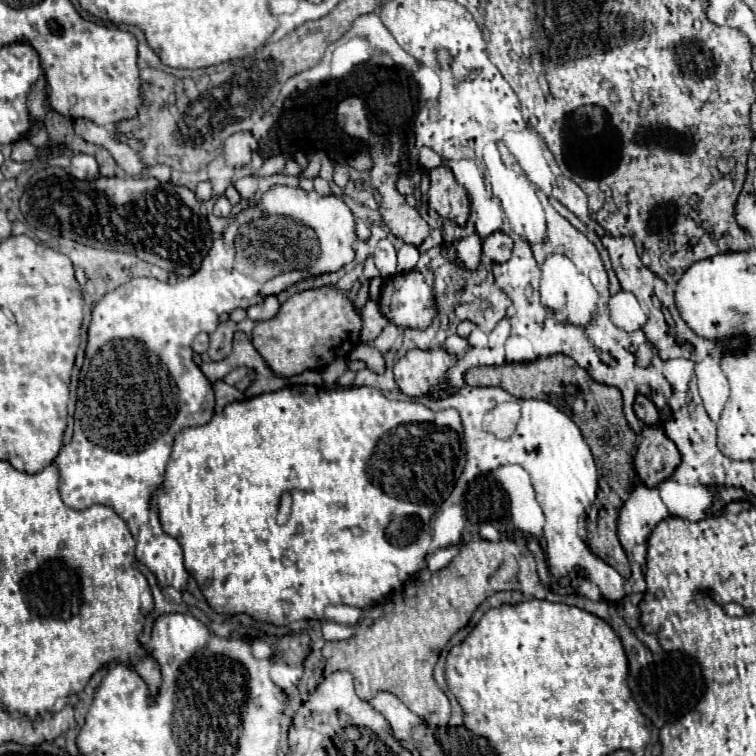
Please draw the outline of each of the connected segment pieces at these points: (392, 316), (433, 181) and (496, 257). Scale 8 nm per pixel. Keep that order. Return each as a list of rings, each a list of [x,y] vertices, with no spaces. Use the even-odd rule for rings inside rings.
[[[418,270],[412,272],[402,272],[392,278],[387,279],[381,289],[379,298],[380,310],[382,314],[396,326],[400,328],[416,328],[416,330],[426,330],[434,316],[438,314],[438,298],[432,292],[432,286],[426,282],[424,274]]]
[[[438,166],[430,170],[430,190],[428,206],[436,210],[442,218],[448,218],[464,226],[470,218],[470,200],[466,188],[456,182],[448,166]]]
[[[498,230],[498,232],[494,232],[492,236],[488,236],[482,242],[482,254],[488,260],[492,260],[492,262],[502,264],[502,262],[510,260],[510,256],[512,256],[512,244],[514,244],[514,240],[508,234]]]

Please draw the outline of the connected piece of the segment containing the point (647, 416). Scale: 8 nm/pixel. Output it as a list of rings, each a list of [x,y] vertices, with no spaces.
[[[636,396],[636,402],[634,402],[634,412],[636,416],[646,424],[646,426],[656,426],[660,424],[660,414],[658,414],[658,408],[652,404],[650,398],[646,396]]]

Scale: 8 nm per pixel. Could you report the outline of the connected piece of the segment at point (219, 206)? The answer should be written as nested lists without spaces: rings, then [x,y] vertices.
[[[224,194],[218,196],[214,204],[214,216],[230,216],[230,210],[232,210],[232,204],[228,202],[228,198]]]

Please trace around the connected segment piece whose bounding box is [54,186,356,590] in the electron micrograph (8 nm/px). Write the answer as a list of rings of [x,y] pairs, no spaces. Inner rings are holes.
[[[272,186],[268,192],[262,194],[262,198],[252,206],[248,208],[248,212],[240,212],[244,214],[232,228],[232,258],[230,258],[230,242],[222,236],[222,238],[216,238],[208,256],[204,258],[204,262],[200,264],[200,268],[188,276],[188,278],[178,278],[174,284],[170,282],[160,282],[156,278],[132,278],[128,280],[126,284],[122,284],[120,288],[108,292],[104,298],[100,298],[96,302],[96,306],[92,308],[92,320],[90,320],[90,326],[88,326],[88,346],[86,346],[86,358],[84,358],[84,364],[82,364],[82,370],[80,370],[80,384],[78,384],[78,402],[76,402],[76,414],[74,414],[74,436],[70,440],[70,444],[64,444],[60,448],[60,454],[56,456],[54,464],[58,466],[60,470],[60,496],[64,500],[64,504],[68,504],[68,508],[74,508],[74,510],[84,510],[84,508],[90,508],[92,504],[104,504],[108,508],[112,508],[130,528],[134,540],[136,540],[136,558],[148,566],[148,570],[158,578],[160,584],[170,584],[174,586],[176,590],[184,590],[186,588],[186,580],[188,580],[188,572],[184,568],[184,556],[182,556],[182,548],[178,544],[176,538],[168,536],[162,526],[160,526],[160,520],[158,520],[158,512],[156,508],[152,506],[152,494],[156,492],[160,480],[158,478],[164,478],[164,472],[166,472],[166,462],[170,458],[170,450],[172,450],[172,442],[174,442],[174,436],[184,430],[184,428],[192,428],[192,426],[202,426],[206,424],[212,414],[214,414],[214,392],[212,392],[212,384],[208,382],[208,378],[202,374],[202,370],[194,364],[192,360],[192,340],[196,338],[196,334],[200,332],[208,332],[212,334],[218,326],[218,316],[220,314],[230,314],[232,310],[236,308],[248,308],[248,306],[254,306],[254,304],[262,304],[266,296],[274,296],[274,294],[280,294],[282,290],[302,282],[302,280],[308,280],[312,276],[322,276],[322,274],[330,274],[330,272],[336,272],[340,270],[342,266],[346,266],[348,262],[352,262],[356,258],[354,254],[354,240],[356,240],[356,216],[354,212],[346,206],[344,198],[342,196],[336,196],[336,194],[330,194],[330,196],[320,196],[318,192],[310,190],[302,190],[302,188],[290,188],[290,186]],[[244,222],[244,236],[240,236],[240,232],[236,230],[240,224]]]

